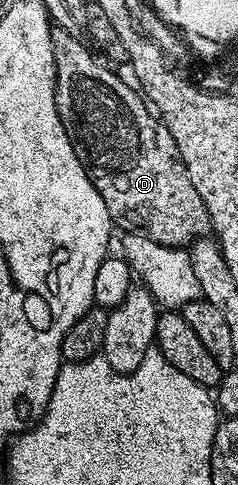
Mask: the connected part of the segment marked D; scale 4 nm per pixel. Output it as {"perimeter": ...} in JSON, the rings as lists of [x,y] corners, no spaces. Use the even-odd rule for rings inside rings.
{"perimeter":[[[53,27],[51,45],[55,49],[55,105],[66,133],[76,146],[77,156],[89,174],[89,180],[97,186],[97,192],[107,205],[114,228],[125,233],[146,235],[161,246],[173,248],[184,248],[194,239],[208,236],[211,228],[207,205],[203,205],[203,197],[199,197],[195,185],[191,185],[191,177],[187,177],[179,149],[175,149],[175,137],[171,137],[150,104],[139,94],[138,88],[133,85],[128,87],[116,75],[116,70],[106,66],[96,54],[93,56],[80,41],[67,29]]]}

